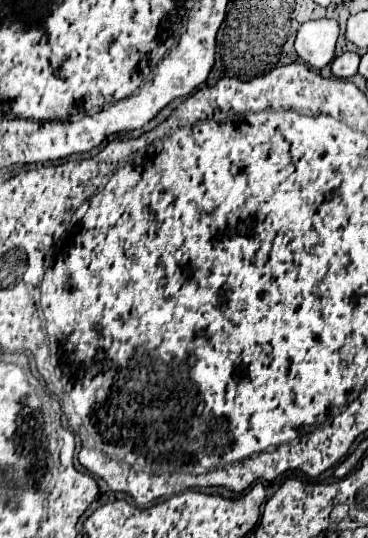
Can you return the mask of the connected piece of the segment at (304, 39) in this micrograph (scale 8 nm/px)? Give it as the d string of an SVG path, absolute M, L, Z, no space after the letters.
M310 20L298 30L296 52L312 68L324 68L334 60L338 34L340 28L336 20Z

